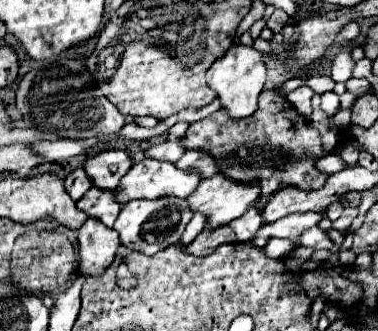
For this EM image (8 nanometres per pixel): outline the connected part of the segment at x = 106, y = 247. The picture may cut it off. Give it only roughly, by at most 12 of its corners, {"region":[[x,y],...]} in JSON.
{"region":[[100,219],[78,229],[80,273],[102,273],[120,237]]}

